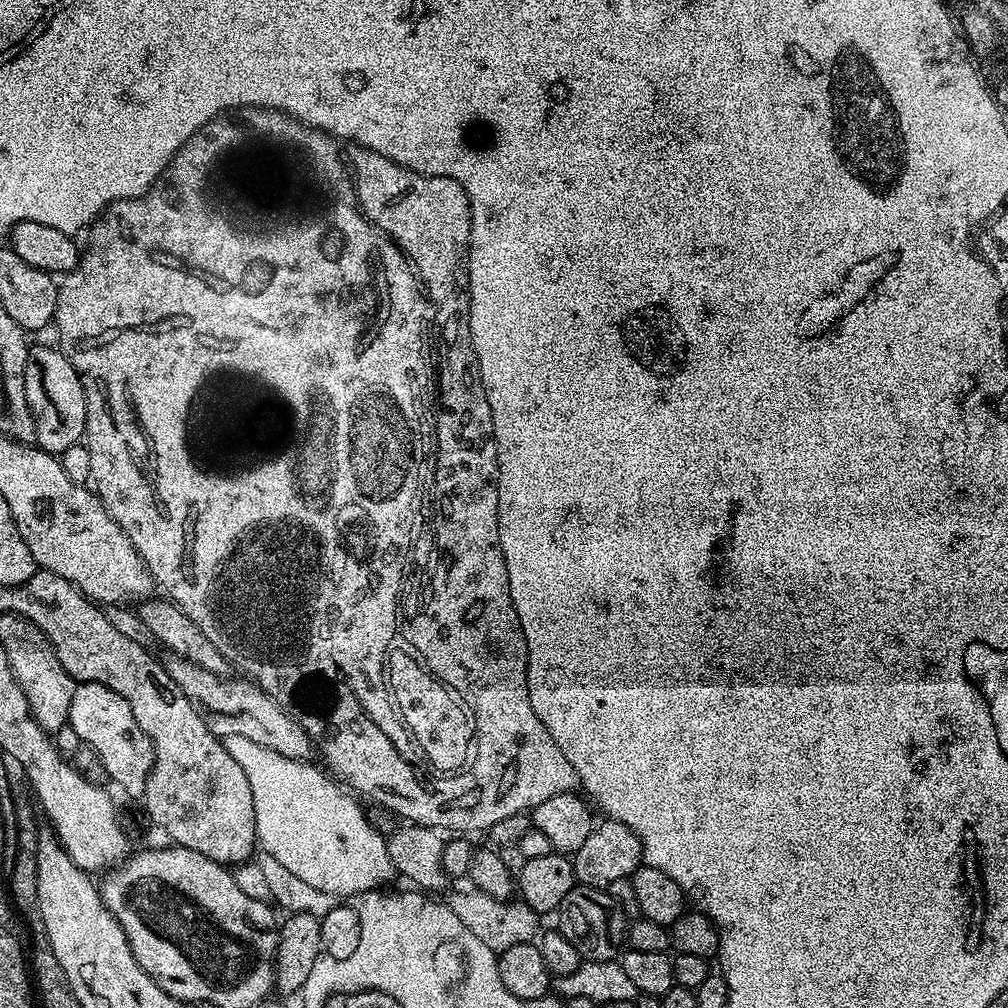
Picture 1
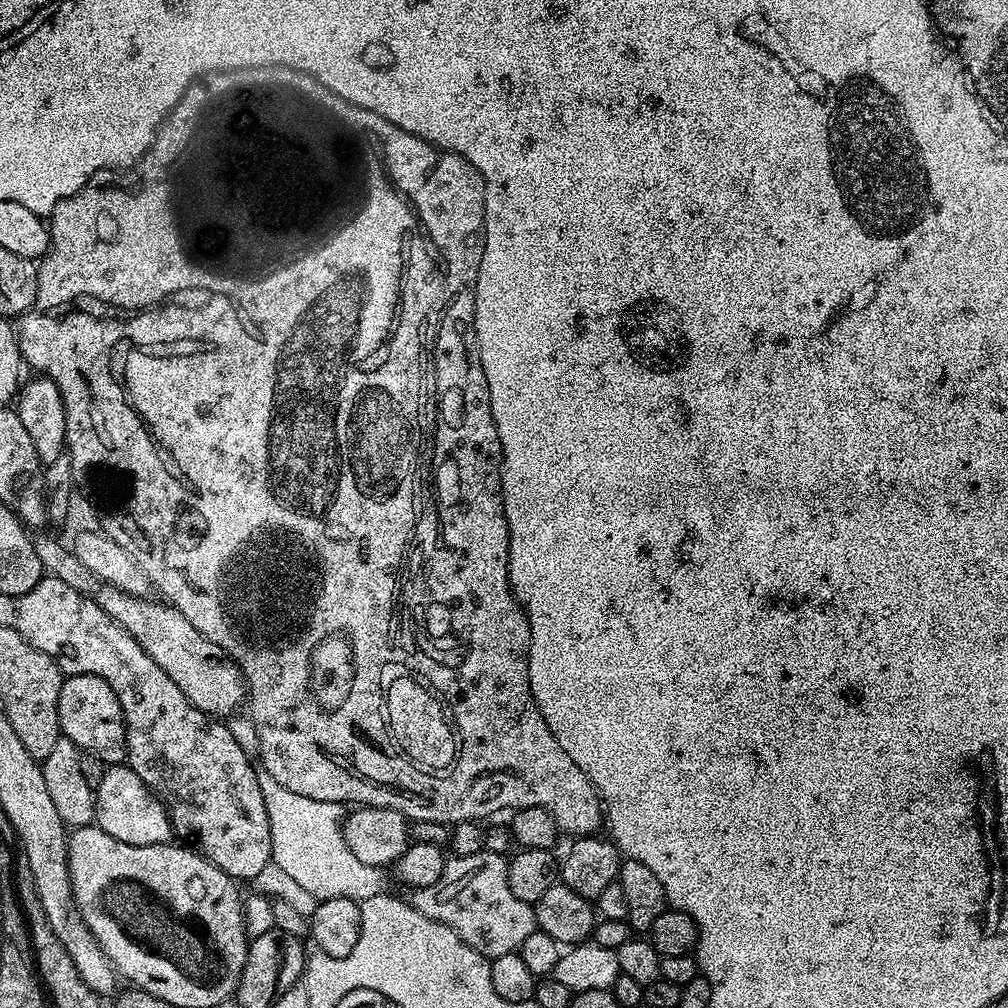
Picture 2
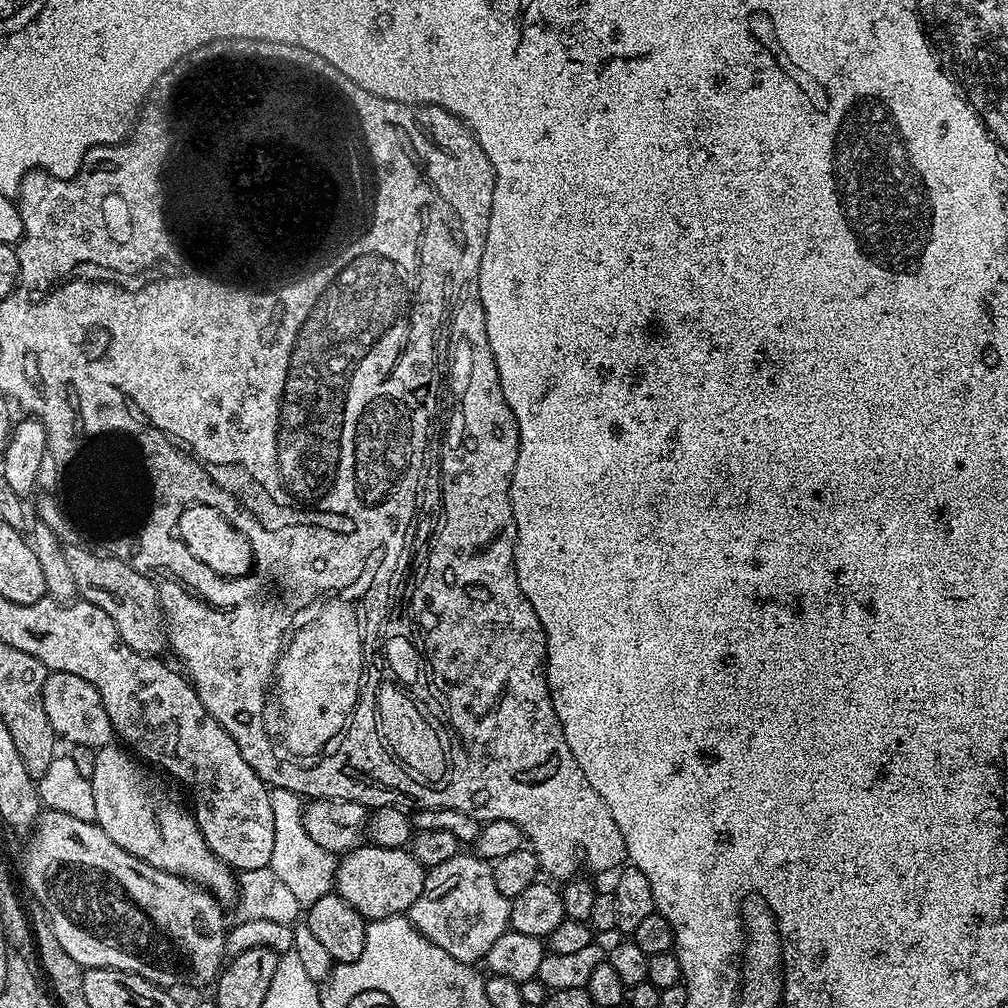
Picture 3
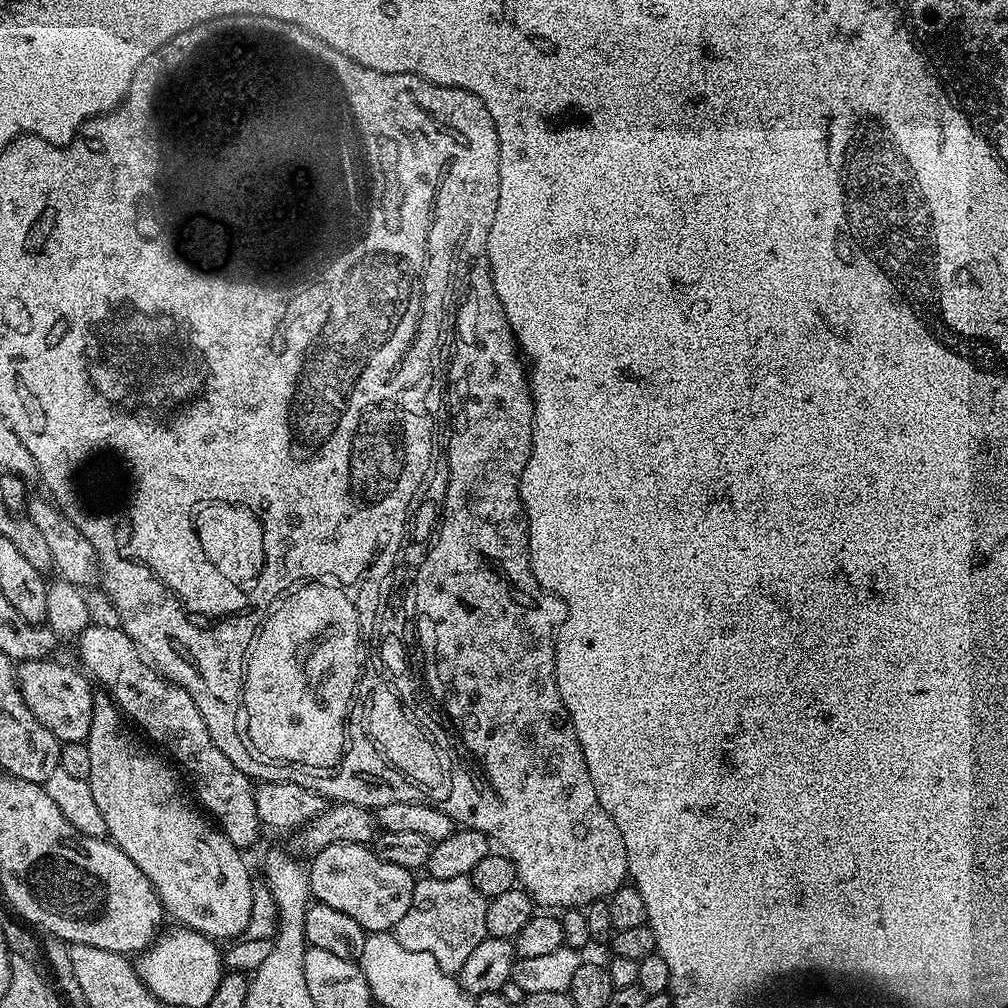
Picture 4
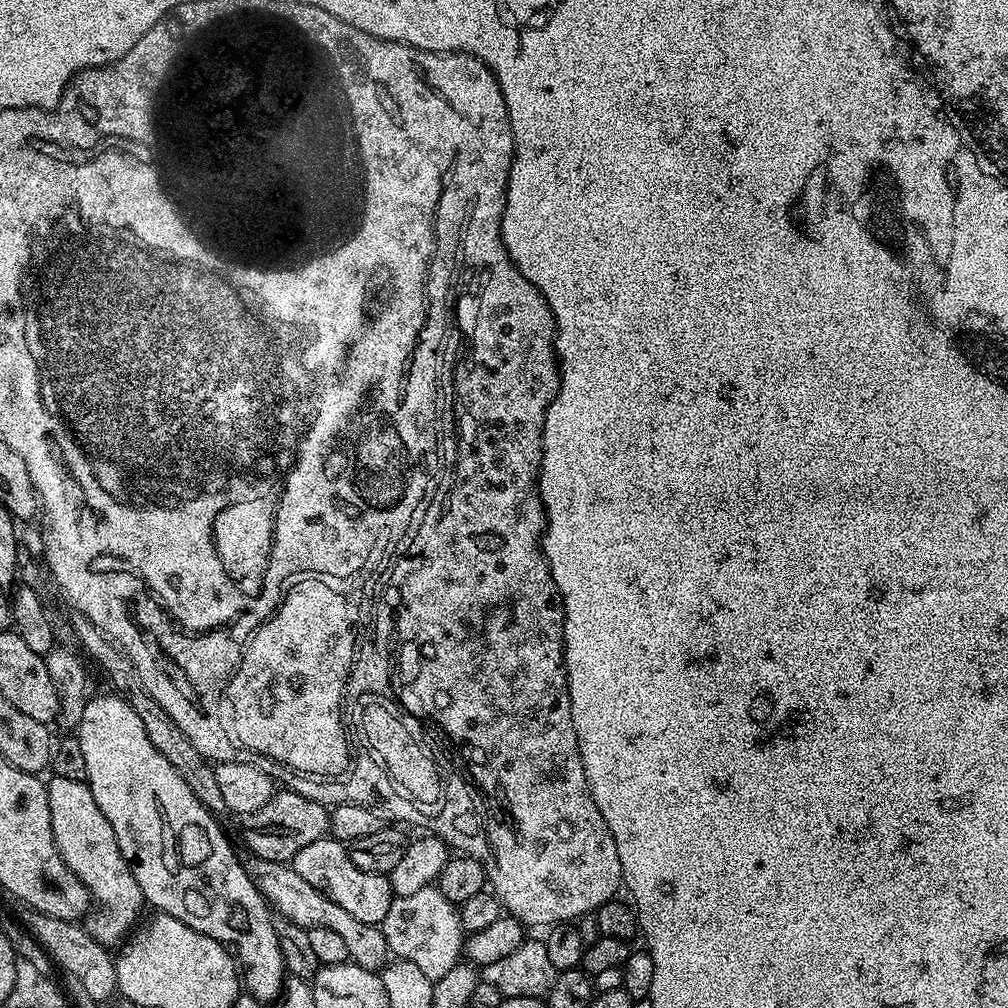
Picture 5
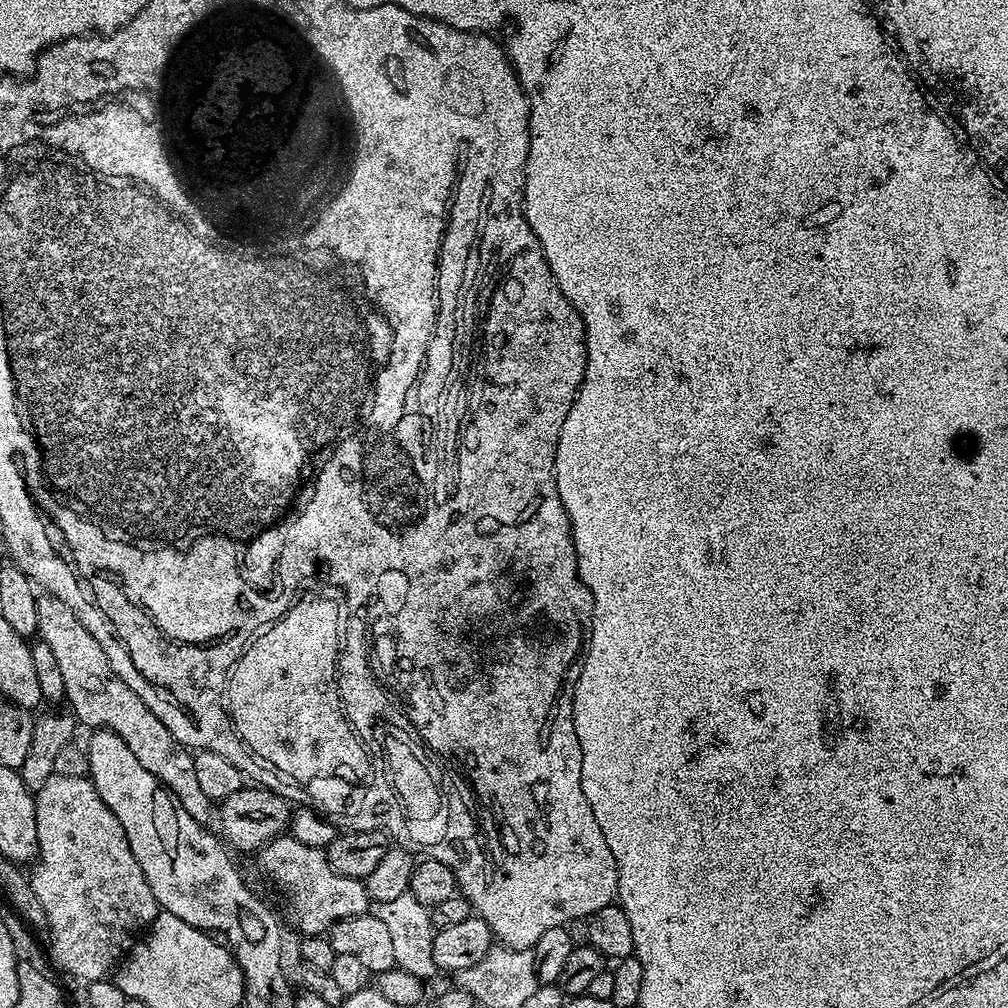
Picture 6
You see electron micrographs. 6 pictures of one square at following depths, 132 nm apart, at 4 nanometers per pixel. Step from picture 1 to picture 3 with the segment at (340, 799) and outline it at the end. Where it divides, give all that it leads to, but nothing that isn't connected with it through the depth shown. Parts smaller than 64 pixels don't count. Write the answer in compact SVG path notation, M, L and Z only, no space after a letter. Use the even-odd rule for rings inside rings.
M276 786L270 792L270 806L274 810L274 854L270 867L289 888L301 906L318 902L318 898L333 891L336 883L337 857L318 846L306 832L302 796L288 786Z

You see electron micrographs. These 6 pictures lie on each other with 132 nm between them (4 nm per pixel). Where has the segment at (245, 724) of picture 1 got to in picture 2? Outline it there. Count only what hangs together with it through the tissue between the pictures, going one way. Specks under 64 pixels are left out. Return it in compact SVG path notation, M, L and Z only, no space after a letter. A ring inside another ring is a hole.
M100 586L96 589L96 605L118 626L122 626L158 662L158 666L164 671L170 682L186 694L186 698L192 703L193 708L202 710L207 716L213 718L228 718L231 712L241 711L246 700L246 681L240 667L232 661L232 658L224 653L222 646L210 642L194 626L190 626L190 618L183 616L180 609L168 602L155 604L155 599L142 596L131 596L117 588Z

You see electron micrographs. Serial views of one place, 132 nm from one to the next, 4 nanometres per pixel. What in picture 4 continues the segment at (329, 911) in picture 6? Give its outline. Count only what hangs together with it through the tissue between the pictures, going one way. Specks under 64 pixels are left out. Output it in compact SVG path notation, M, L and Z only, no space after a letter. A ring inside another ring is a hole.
M335 844L334 846L326 846L322 851L317 852L311 857L310 863L307 865L308 870L308 891L319 903L326 906L334 906L334 910L342 910L342 914L350 914L350 918L354 918L354 922L358 922L358 926L362 926L365 933L374 932L391 933L395 929L398 922L402 922L402 914L406 914L406 910L410 910L410 902L414 898L414 886L417 877L411 871L402 866L398 866L389 860L383 860L381 856L376 855L375 851L367 844Z

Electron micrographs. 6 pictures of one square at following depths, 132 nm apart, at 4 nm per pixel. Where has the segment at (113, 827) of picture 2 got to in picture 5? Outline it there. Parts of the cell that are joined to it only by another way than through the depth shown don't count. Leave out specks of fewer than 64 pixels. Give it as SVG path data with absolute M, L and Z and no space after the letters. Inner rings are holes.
M119 694L111 695L93 695L84 703L82 718L80 723L75 725L74 735L80 741L82 754L86 758L88 789L94 794L94 802L98 802L98 810L102 810L102 814L106 814L106 822L110 822L110 826L114 826L114 838L118 838L122 858L126 858L126 862L142 890L145 901L149 905L153 904L157 913L178 918L178 922L186 922L186 926L214 938L222 945L231 946L234 949L235 959L242 969L242 984L247 995L253 996L255 1000L261 1000L266 1006L271 1005L281 999L286 987L286 981L284 981L286 973L282 962L282 950L278 950L278 934L274 930L274 916L270 911L268 901L254 886L254 882L248 877L248 871L245 870L241 857L239 855L236 857L231 842L224 837L224 832L220 829L221 821L209 812L205 804L198 802L194 790L190 790L190 786L186 786L186 778L182 778L182 774L178 770L174 770L174 766L170 766L170 762L166 762L166 758L162 758L162 754L156 749L154 742L150 742L150 737L146 734L146 726L142 726L142 718L138 718L138 714L134 714L134 710L128 705L128 701Z

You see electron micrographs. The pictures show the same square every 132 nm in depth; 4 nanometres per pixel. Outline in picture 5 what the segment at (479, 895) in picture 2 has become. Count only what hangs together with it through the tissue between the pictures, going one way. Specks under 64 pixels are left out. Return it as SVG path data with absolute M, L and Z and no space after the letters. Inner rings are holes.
M439 887L423 888L418 890L418 894L395 897L390 910L386 910L386 918L378 927L386 938L389 953L414 962L428 980L434 982L442 978L442 974L447 974L454 965L461 963L466 933L460 925L457 905L451 904Z

